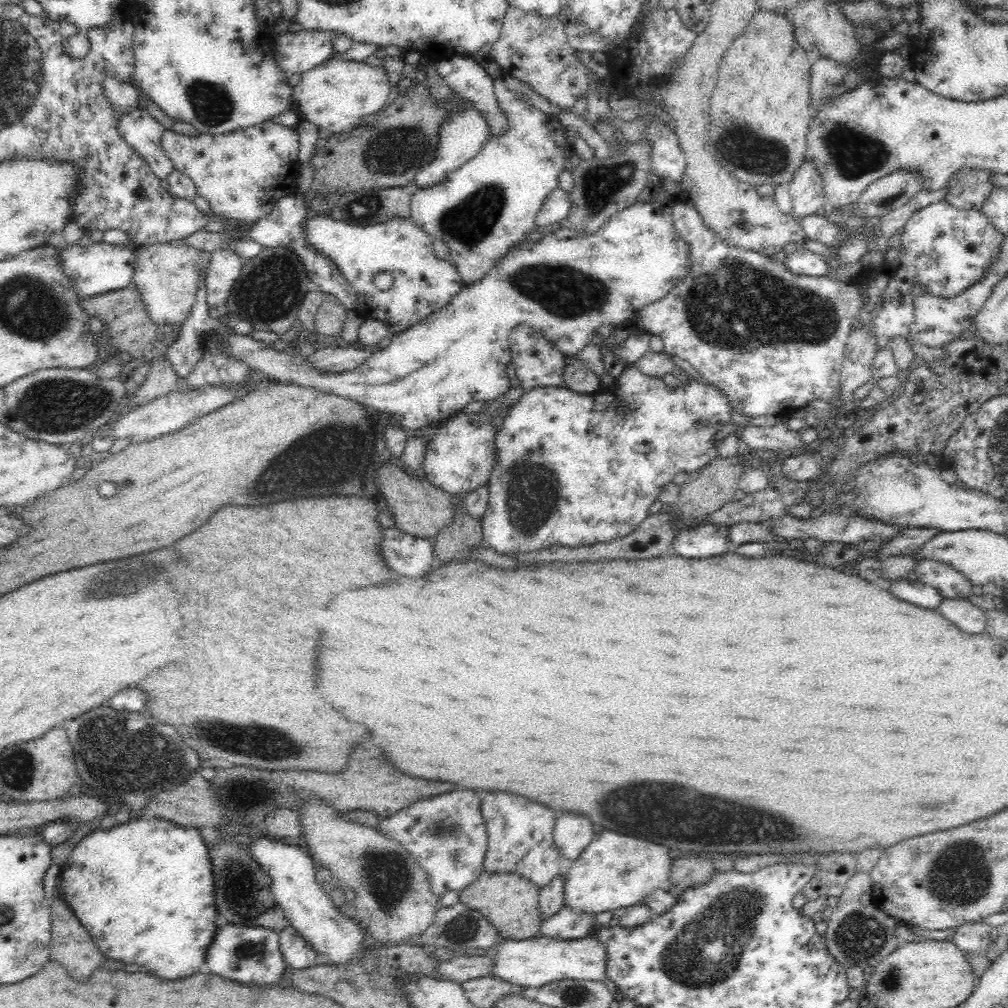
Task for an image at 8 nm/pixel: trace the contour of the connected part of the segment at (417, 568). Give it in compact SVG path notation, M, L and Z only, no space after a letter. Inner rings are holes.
M396 527L383 530L383 541L379 548L396 574L402 576L424 576L434 560L434 540L406 534Z

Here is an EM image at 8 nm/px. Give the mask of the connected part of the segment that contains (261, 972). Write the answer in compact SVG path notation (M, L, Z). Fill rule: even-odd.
M230 923L223 928L217 928L214 944L208 950L206 964L218 976L224 976L224 978L230 978L230 980L236 980L236 982L242 982L242 984L246 984L246 982L262 982L262 986L274 986L284 974L289 974L292 970L280 950L279 933L274 932L271 928L245 927Z

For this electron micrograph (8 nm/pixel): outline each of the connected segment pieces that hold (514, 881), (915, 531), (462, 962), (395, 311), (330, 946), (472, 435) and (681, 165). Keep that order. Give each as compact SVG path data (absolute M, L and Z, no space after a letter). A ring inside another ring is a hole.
M482 872L472 884L468 884L464 890L458 891L458 901L464 906L478 911L484 915L495 929L505 938L512 940L526 940L537 936L540 930L540 913L538 913L539 889L526 877L518 873L508 874L508 892L494 886L494 874Z
M906 527L901 535L894 537L891 541L881 545L878 554L884 556L905 556L911 552L918 551L932 537L939 535L943 530L939 528L908 528Z
M459 953L447 962L439 962L437 971L444 980L462 984L472 979L493 976L495 959L489 953Z
M316 214L313 217L308 216L304 222L304 235L307 244L328 257L354 288L359 300L358 315L363 320L376 319L385 322L391 337L418 324L432 312L444 308L464 285L456 267L435 256L434 238L424 233L410 218L396 217L382 224L363 227ZM378 272L392 274L392 290L380 292L374 288L372 278Z
M264 834L242 844L242 849L270 876L271 891L275 895L276 904L284 910L294 930L311 944L324 962L342 964L362 956L365 948L360 942L364 938L364 930L354 918L344 917L341 909L330 901L327 889L314 876L319 872L314 860L301 845L280 843Z
M462 410L426 426L426 454L422 460L425 478L448 493L453 500L466 498L470 491L487 486L495 462L497 435L492 415L486 412L468 413Z
M659 119L652 122L644 138L652 143L651 168L653 176L680 183L686 171L687 162L679 148L677 135L664 126Z

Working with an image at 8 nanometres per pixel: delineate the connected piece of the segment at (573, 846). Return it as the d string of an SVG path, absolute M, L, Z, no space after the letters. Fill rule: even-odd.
M576 814L558 816L552 830L554 845L558 847L566 863L580 856L594 836L596 833L592 830L590 820L584 816L576 816Z

